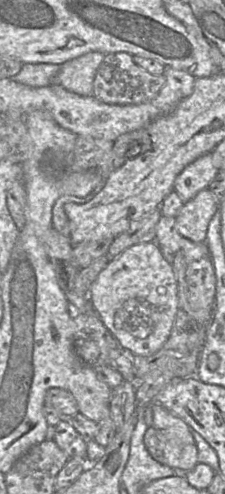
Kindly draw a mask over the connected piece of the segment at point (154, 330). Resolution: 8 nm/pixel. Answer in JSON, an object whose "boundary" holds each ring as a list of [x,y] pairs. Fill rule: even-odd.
{"boundary":[[[156,241],[133,245],[111,260],[99,273],[87,296],[119,346],[139,356],[151,356],[163,347],[179,309],[174,269]]]}

